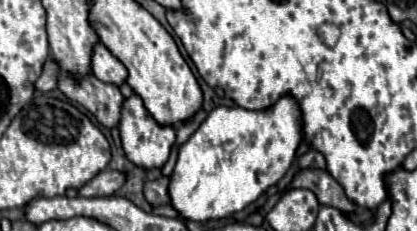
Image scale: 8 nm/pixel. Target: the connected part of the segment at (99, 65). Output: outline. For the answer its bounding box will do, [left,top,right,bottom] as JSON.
[92,45,128,87]

